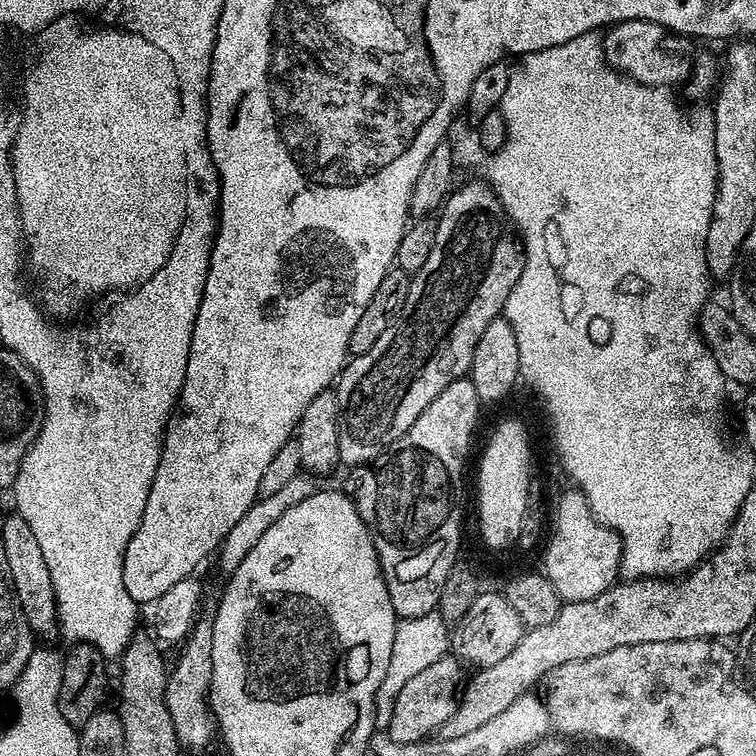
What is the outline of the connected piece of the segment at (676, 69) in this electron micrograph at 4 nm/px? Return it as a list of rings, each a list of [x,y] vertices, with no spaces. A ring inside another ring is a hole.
[[[623,20],[621,24],[611,25],[603,33],[604,60],[617,72],[623,72],[639,84],[653,86],[673,86],[689,79],[694,67],[693,61],[664,48],[666,30],[658,22],[649,20]]]

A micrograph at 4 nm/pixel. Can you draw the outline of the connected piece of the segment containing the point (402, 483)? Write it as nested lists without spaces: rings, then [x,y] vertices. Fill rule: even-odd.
[[[465,378],[450,382],[450,386],[446,386],[446,390],[442,390],[442,394],[438,394],[438,398],[434,398],[434,402],[430,402],[430,406],[426,406],[426,410],[422,410],[422,414],[418,414],[418,422],[414,422],[414,426],[410,426],[410,430],[405,436],[395,440],[371,464],[353,467],[349,471],[352,473],[344,480],[343,491],[356,503],[358,514],[365,526],[368,527],[368,535],[371,536],[376,547],[376,553],[380,559],[380,569],[384,571],[384,581],[388,587],[390,602],[394,606],[397,617],[405,620],[418,618],[435,612],[440,607],[442,582],[446,582],[446,574],[450,574],[452,565],[458,560],[456,551],[460,548],[460,519],[464,516],[464,459],[468,456],[468,447],[472,444],[472,431],[476,428],[476,419],[479,418],[480,411],[482,411],[482,405],[478,398],[478,390],[474,390],[471,379]]]

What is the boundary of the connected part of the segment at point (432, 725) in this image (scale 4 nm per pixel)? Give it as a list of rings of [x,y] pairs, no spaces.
[[[451,654],[433,659],[430,666],[415,669],[405,679],[402,690],[394,702],[394,714],[390,714],[390,722],[386,729],[387,736],[396,743],[408,744],[427,741],[430,734],[435,733],[454,714],[458,703],[458,693],[462,688],[460,680],[461,661]]]

